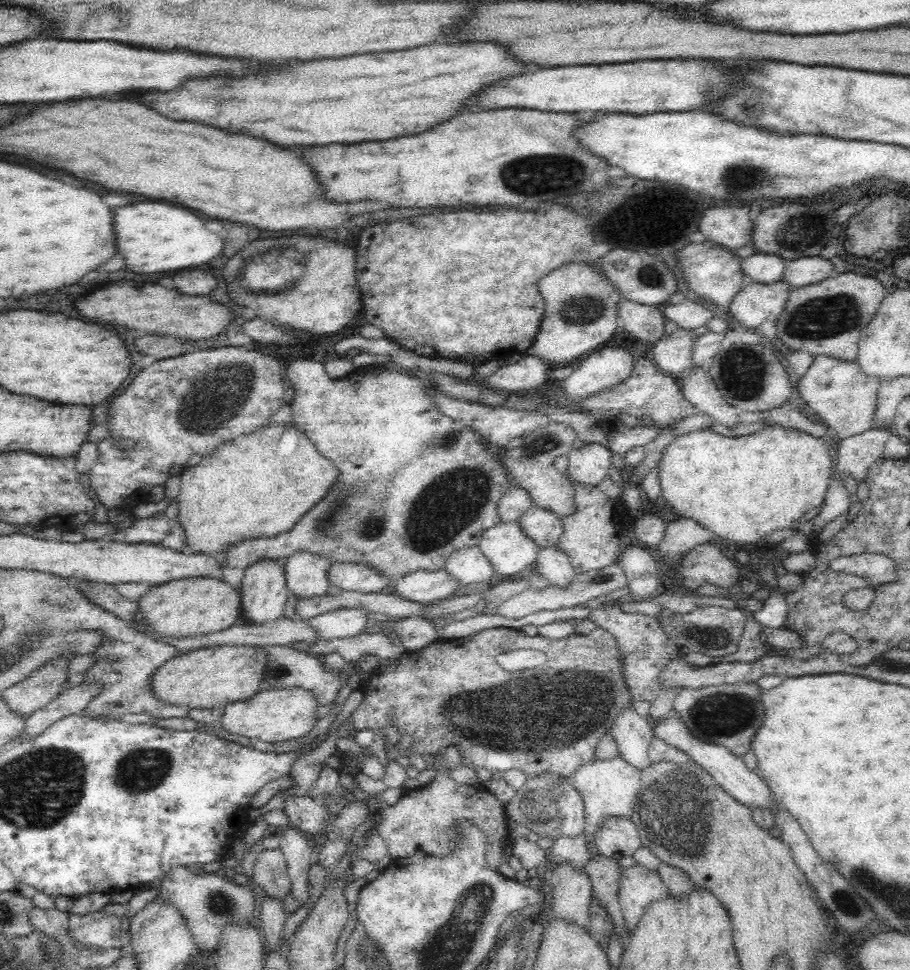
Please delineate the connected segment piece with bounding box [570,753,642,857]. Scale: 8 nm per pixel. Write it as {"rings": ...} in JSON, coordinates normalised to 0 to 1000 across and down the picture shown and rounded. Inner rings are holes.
{"rings":[[[679,776],[673,781],[659,784],[653,781],[647,787],[638,788],[626,800],[626,806],[636,815],[642,829],[644,871],[648,884],[657,880],[652,864],[660,847],[668,842],[692,842],[698,833],[698,826],[704,814],[705,793],[690,787]]]}

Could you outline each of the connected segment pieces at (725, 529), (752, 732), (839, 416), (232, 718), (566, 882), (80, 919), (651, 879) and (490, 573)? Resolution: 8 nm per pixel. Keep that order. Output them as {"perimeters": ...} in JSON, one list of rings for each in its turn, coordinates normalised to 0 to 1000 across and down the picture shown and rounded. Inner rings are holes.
{"perimeters":[[[[853,437],[853,439],[842,438],[840,441],[829,445],[829,447],[824,446],[810,451],[796,449],[779,441],[762,443],[744,449],[727,466],[727,472],[722,478],[725,481],[725,485],[723,485],[725,511],[731,515],[733,529],[741,527],[747,534],[765,536],[770,542],[780,546],[789,556],[802,557],[813,562],[820,562],[820,564],[824,562],[833,563],[840,553],[846,553],[846,549],[855,548],[855,546],[868,545],[873,537],[881,534],[885,529],[903,520],[908,505],[910,505],[910,499],[912,499],[912,491],[914,491],[914,488],[912,488],[912,485],[914,485],[914,471],[915,462],[908,460],[905,452],[895,452],[892,447],[886,447],[886,445],[875,441],[862,441],[857,437]]],[[[820,702],[747,710],[740,722],[738,734],[747,737],[758,756],[769,764],[793,768],[813,781],[824,773],[824,767],[842,740],[837,711],[832,704]]],[[[897,366],[892,377],[876,396],[876,416],[882,415],[887,423],[897,425],[898,431],[903,431],[908,439],[914,439],[923,452],[932,452],[960,441],[960,423],[965,416],[968,393],[965,389],[949,386],[942,371],[929,372],[910,366]]],[[[330,708],[286,711],[275,720],[246,728],[241,747],[252,756],[270,759],[278,764],[310,766],[341,757],[349,744],[347,732],[349,732],[349,721],[343,711]]],[[[620,888],[602,897],[607,912],[607,936],[595,938],[591,949],[596,957],[609,945],[622,947],[642,957],[646,955],[647,934],[651,926],[651,908],[642,895]]],[[[112,938],[76,943],[75,960],[86,972],[103,978],[143,979],[143,945],[119,943]]],[[[701,890],[686,894],[681,903],[679,930],[687,946],[688,957],[695,961],[702,952],[708,937],[715,931],[734,923],[734,916],[723,898]]],[[[526,563],[503,567],[492,575],[488,587],[496,596],[501,596],[505,603],[512,605],[535,604],[545,597],[541,580],[533,575]]]]}

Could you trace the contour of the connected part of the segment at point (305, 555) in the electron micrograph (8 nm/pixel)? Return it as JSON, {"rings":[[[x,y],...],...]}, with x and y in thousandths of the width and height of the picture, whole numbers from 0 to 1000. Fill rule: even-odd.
{"rings":[[[327,567],[313,581],[315,606],[327,618],[356,614],[364,603],[360,586],[366,580],[363,575]]]}

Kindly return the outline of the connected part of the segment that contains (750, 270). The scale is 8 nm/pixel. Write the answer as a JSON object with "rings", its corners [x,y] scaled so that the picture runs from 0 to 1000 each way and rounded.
{"rings":[[[829,261],[815,267],[813,275],[818,277],[821,292],[849,292],[859,290],[859,280],[866,268],[844,261]]]}

